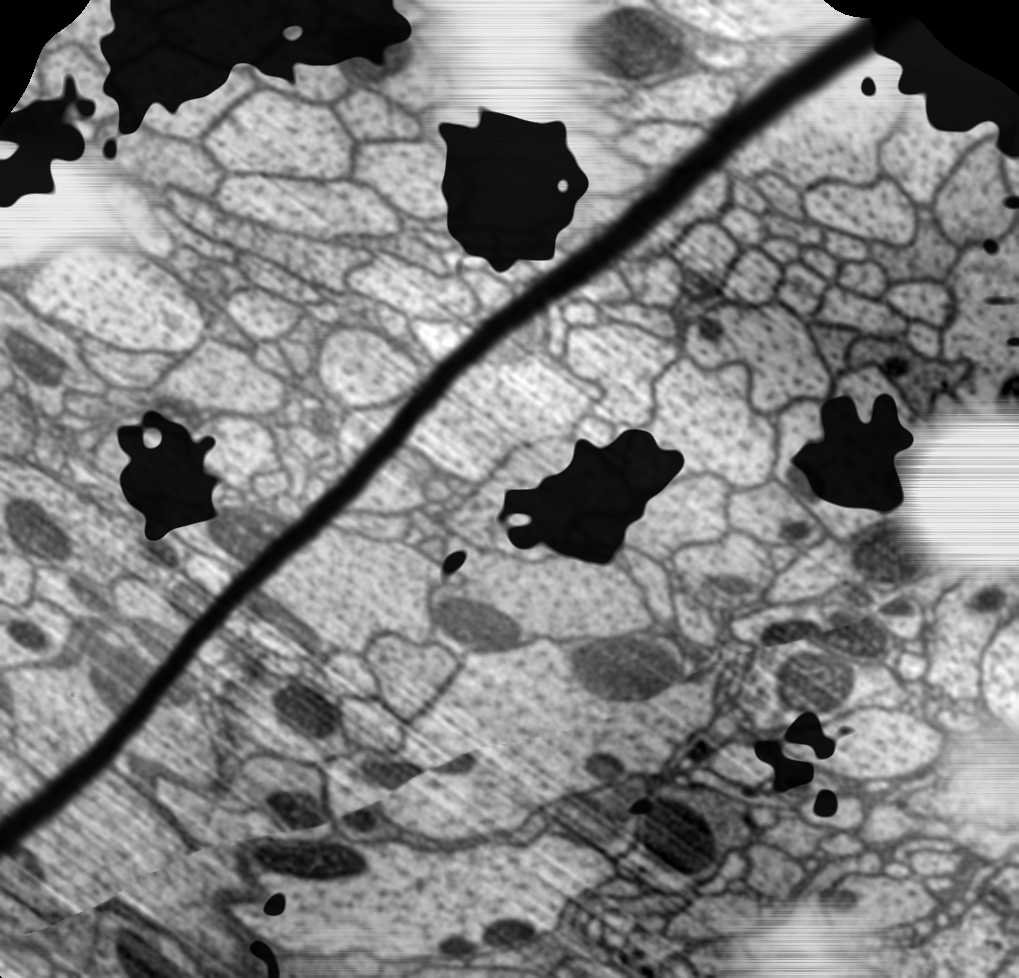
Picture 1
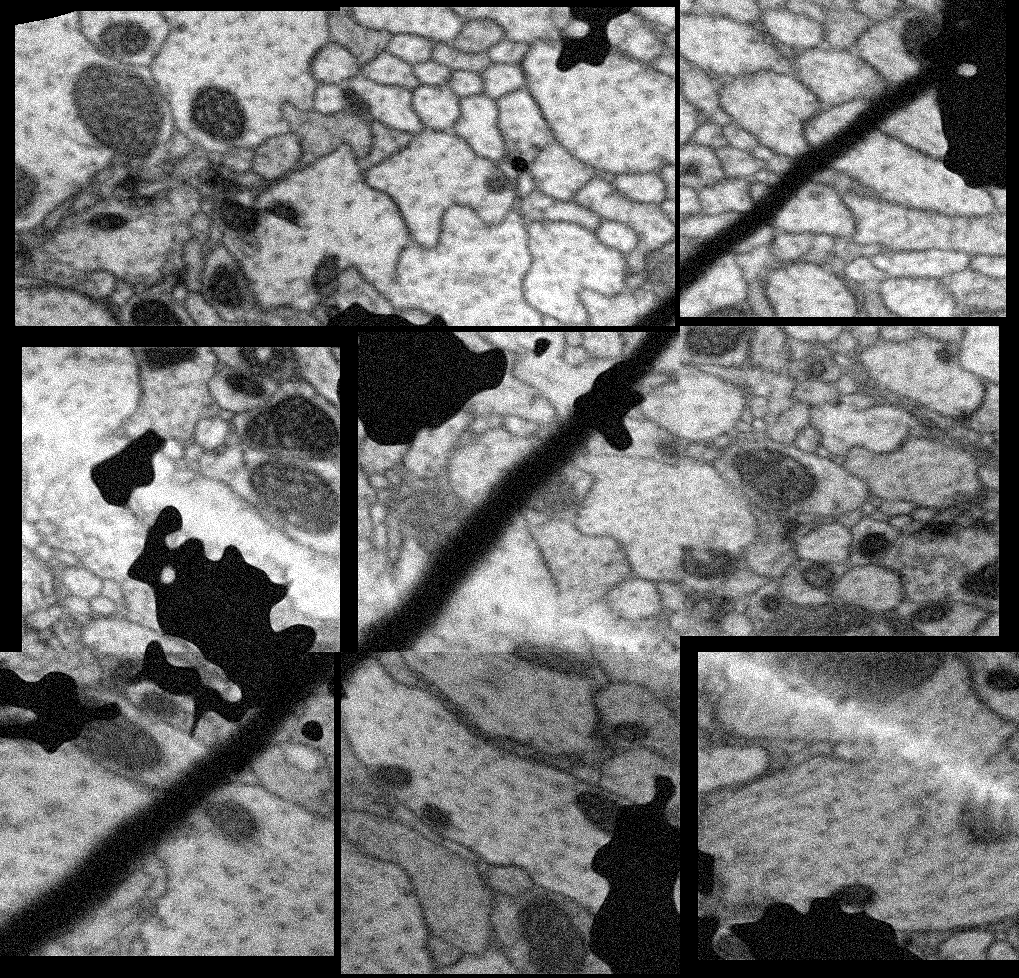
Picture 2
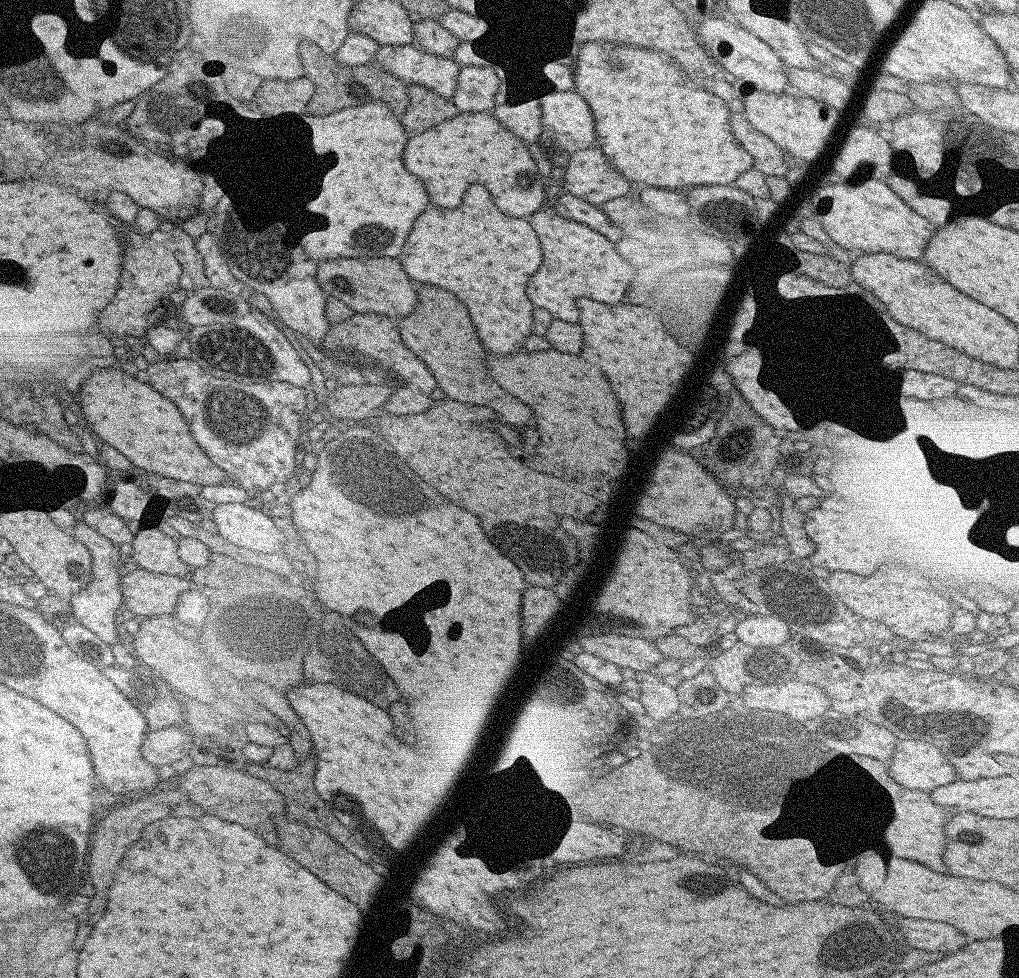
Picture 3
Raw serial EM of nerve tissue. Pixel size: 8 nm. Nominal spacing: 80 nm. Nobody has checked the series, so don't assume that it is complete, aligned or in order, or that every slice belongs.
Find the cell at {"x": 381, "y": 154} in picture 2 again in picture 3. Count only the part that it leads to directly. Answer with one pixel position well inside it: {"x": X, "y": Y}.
{"x": 428, "y": 108}

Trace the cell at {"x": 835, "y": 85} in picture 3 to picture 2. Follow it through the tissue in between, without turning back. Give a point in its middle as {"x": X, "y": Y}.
{"x": 720, "y": 3}

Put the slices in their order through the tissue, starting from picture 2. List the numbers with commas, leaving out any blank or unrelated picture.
2, 1, 3

